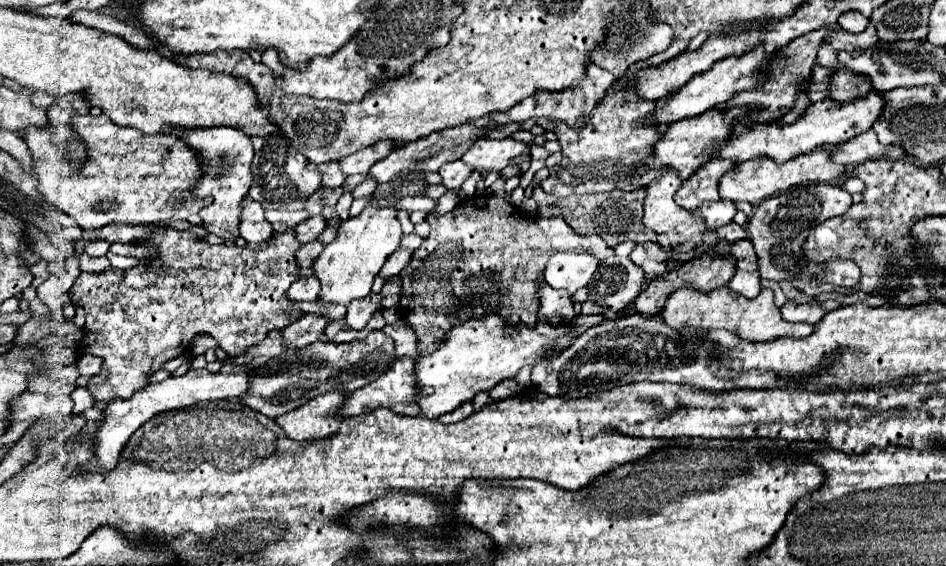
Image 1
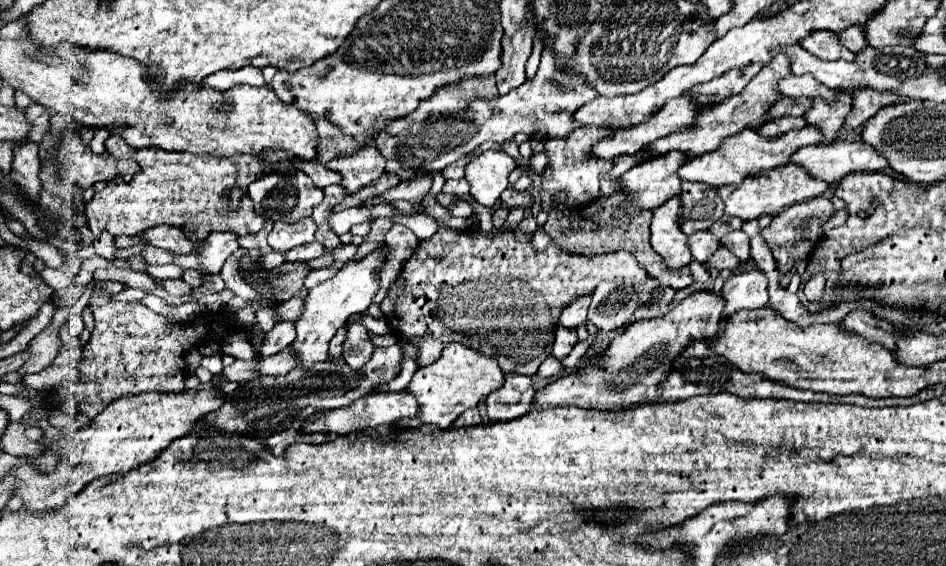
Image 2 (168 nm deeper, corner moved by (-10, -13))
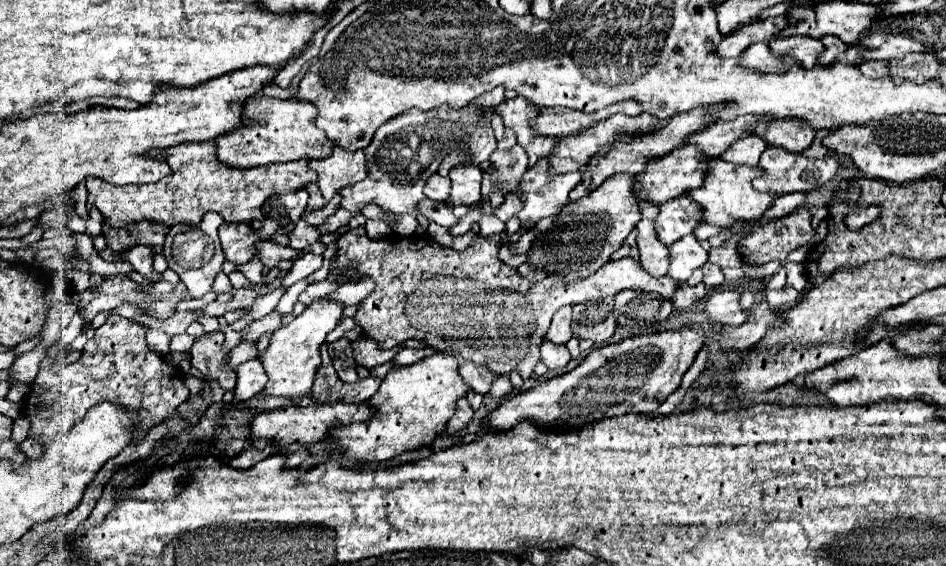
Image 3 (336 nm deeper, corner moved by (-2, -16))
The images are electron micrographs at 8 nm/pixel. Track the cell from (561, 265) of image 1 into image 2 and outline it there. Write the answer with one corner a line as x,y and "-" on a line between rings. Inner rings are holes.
583,295
583,297
577,297
575,301
571,301
563,309
563,313
559,317
559,325
563,325
563,327
577,327
579,323
583,323
587,319
589,303
591,303
591,295

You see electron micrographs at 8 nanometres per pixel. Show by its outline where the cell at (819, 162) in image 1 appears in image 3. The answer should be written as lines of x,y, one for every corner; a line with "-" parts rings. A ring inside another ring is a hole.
711,158
707,162
703,186
697,190
689,190
687,194
691,196
693,202
697,202
701,206
703,222
707,222
707,224
715,224
715,226
725,228
725,226
731,226
739,220
757,220
773,204
775,196
755,192
755,188
751,188
751,180
755,176
759,176
759,168
727,164
719,158

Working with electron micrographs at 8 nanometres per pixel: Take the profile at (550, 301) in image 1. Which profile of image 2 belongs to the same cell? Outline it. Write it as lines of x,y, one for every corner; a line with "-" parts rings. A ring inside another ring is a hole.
557,327
555,329
555,343
553,343
553,355
557,359
563,359
571,353
571,349
577,343
577,331
575,329
565,329
565,327

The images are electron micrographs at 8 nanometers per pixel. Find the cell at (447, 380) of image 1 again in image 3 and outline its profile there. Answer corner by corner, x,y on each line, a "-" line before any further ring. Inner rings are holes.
433,354
411,366
395,366
383,380
379,392
367,400
375,414
361,424
331,428
327,440
335,444
355,464
385,462
403,452
416,450
433,442
453,416
455,400
465,396
469,386
457,372
457,360
449,354

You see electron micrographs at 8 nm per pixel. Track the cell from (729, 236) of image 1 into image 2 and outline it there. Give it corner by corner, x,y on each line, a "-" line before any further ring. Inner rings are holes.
721,247
719,251
715,251
709,259
707,259
707,263
711,265
711,267
715,267
715,269
719,269
719,271
723,271
723,269
737,269
739,267
739,259
733,255
733,251
731,249
727,249
727,247

